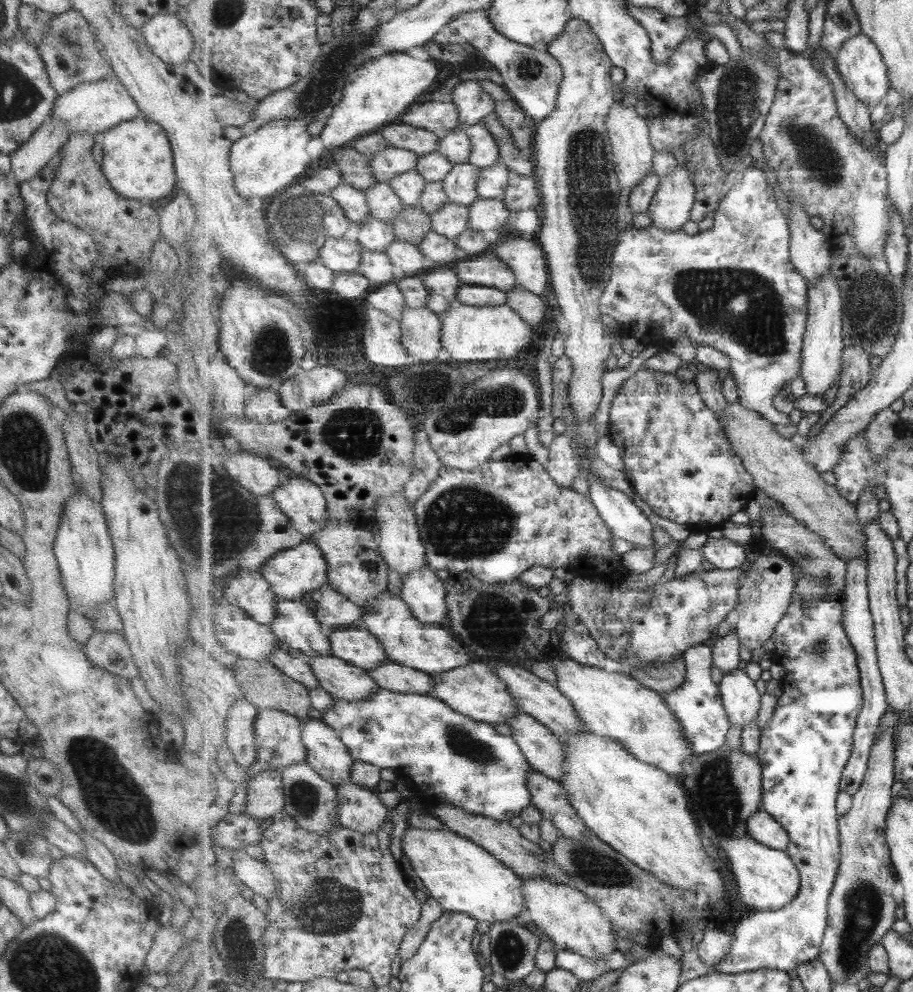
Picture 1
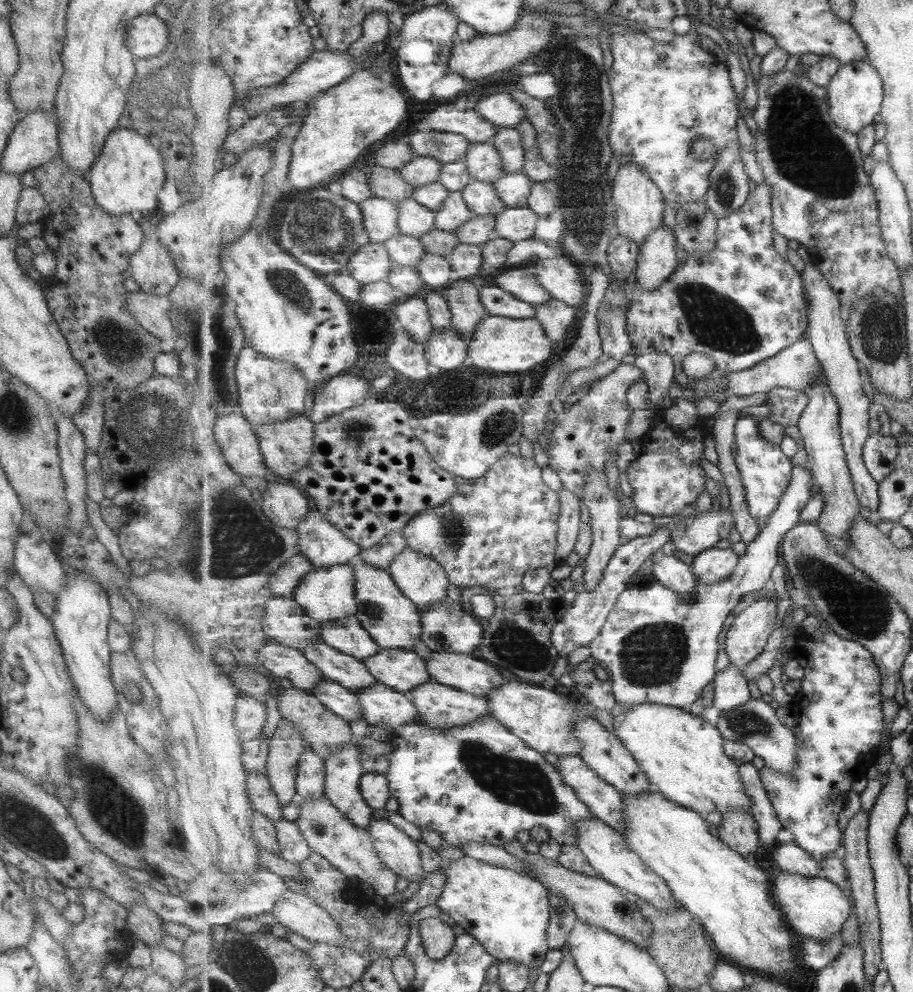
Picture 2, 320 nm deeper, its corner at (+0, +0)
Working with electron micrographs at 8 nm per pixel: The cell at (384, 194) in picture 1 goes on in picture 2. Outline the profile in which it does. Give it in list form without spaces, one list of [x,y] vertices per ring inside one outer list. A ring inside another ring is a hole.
[[[413,198],[396,202],[396,205],[400,210],[401,233],[421,238],[423,234],[429,234],[436,228],[437,213],[422,206]]]

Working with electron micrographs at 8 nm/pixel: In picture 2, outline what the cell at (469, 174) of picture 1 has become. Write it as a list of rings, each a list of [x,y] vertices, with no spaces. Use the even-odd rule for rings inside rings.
[[[477,179],[462,191],[465,203],[475,215],[499,215],[508,207],[505,202],[497,196],[495,186],[483,183]]]

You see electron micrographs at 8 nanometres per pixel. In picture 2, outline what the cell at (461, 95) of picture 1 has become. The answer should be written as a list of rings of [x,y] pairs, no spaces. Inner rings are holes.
[[[511,92],[484,97],[474,108],[499,129],[517,128],[517,125],[527,121],[525,107],[515,100]]]

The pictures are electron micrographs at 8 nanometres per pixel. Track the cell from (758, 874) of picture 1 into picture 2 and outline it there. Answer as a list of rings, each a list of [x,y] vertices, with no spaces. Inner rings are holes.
[[[781,871],[775,877],[772,881],[774,898],[780,909],[785,912],[790,926],[798,934],[812,936],[815,940],[828,940],[828,938],[833,938],[836,934],[843,932],[843,924],[849,920],[851,912],[854,912],[855,909],[851,908],[851,900],[845,896],[845,892],[837,884],[825,879],[824,876],[801,876],[785,871]]]

